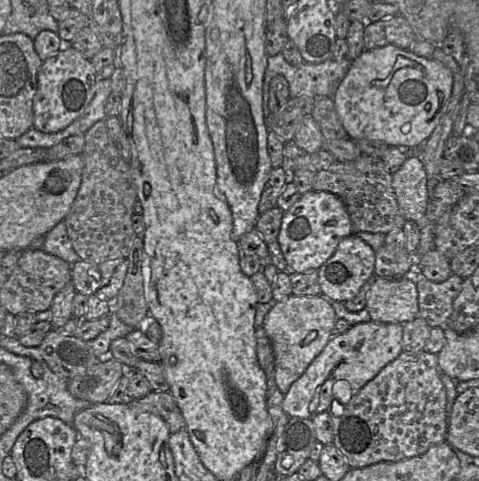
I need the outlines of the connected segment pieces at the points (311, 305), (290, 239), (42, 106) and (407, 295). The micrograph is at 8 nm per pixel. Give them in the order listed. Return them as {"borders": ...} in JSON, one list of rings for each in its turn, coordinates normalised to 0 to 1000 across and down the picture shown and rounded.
{"borders":[[[[672,613],[616,615],[572,628],[555,653],[549,684],[562,703],[572,734],[576,802],[597,819],[605,802],[624,788],[649,753],[676,726],[693,701],[704,657],[691,630]]],[[[647,395],[593,441],[576,501],[601,559],[612,568],[635,568],[664,561],[695,530],[706,505],[733,486],[733,459],[710,412],[683,397]]],[[[127,81],[125,104],[90,127],[77,160],[77,191],[71,202],[69,264],[90,277],[117,277],[142,264],[169,241],[198,198],[200,148],[190,123],[180,121],[146,87]]],[[[854,563],[848,576],[785,576],[766,609],[762,642],[775,667],[843,674],[873,657],[873,605],[868,568]]]]}

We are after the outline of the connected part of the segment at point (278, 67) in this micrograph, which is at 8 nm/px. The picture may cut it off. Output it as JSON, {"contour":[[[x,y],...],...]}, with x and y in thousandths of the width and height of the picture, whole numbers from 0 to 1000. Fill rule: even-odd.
{"contour":[[[589,108],[562,116],[549,164],[547,227],[553,247],[564,239],[559,225],[564,170],[576,156],[591,156],[599,164],[605,204],[626,198],[693,204],[733,129],[724,121],[712,125],[691,121],[670,131],[635,129],[610,135],[597,127]]]}

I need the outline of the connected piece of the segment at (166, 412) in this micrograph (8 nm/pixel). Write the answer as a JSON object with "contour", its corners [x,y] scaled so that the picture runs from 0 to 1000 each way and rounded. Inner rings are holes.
{"contour":[[[315,813],[299,827],[269,838],[286,852],[336,867],[349,881],[357,904],[388,892],[386,873],[355,815]]]}

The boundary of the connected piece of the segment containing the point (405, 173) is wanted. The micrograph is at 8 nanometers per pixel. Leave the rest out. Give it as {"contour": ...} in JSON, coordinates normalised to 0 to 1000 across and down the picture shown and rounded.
{"contour":[[[850,326],[818,364],[816,387],[835,443],[866,462],[875,476],[891,464],[894,395],[889,360],[873,326]]]}

